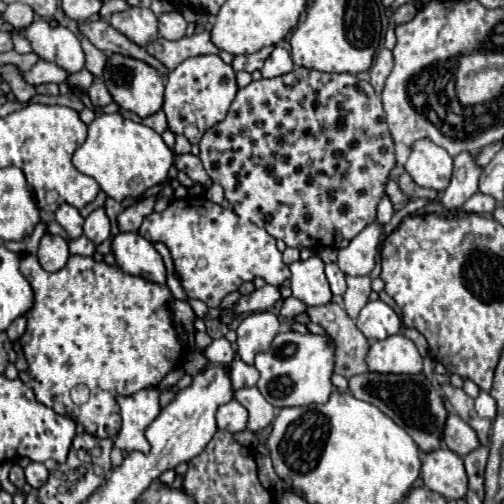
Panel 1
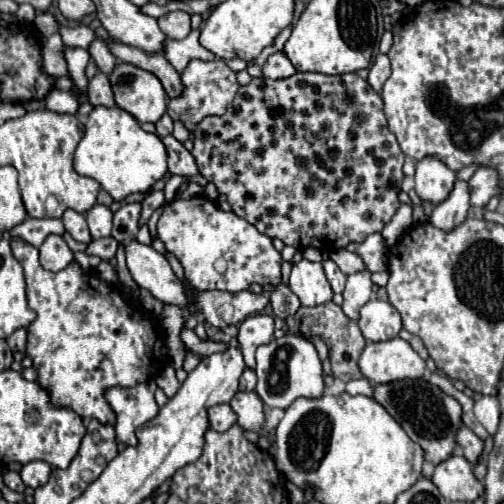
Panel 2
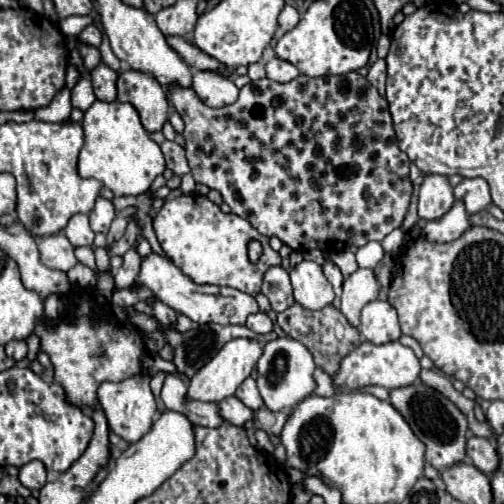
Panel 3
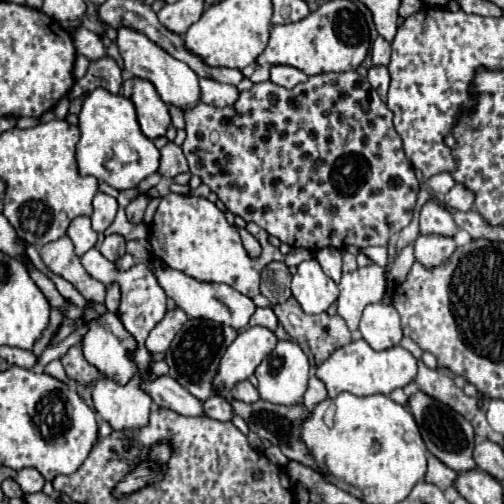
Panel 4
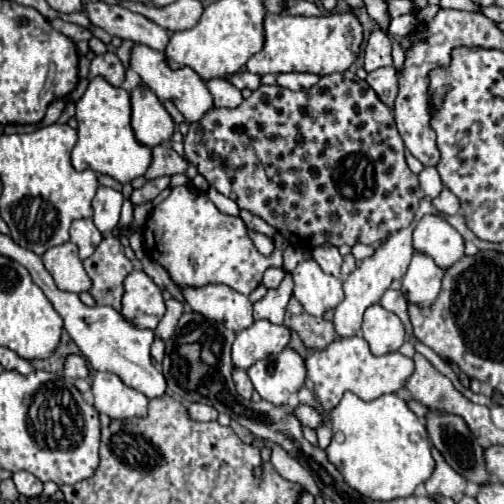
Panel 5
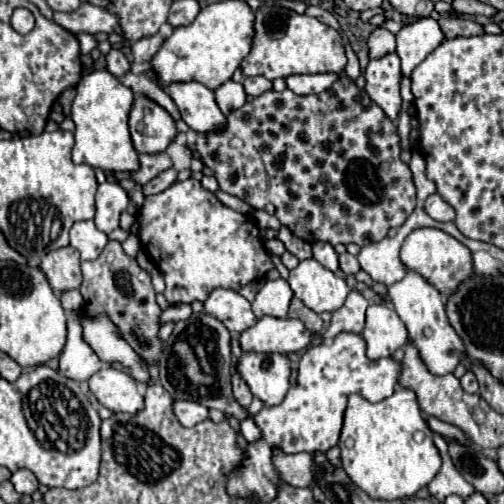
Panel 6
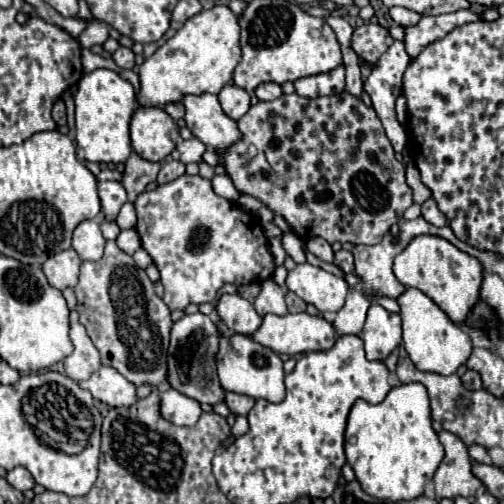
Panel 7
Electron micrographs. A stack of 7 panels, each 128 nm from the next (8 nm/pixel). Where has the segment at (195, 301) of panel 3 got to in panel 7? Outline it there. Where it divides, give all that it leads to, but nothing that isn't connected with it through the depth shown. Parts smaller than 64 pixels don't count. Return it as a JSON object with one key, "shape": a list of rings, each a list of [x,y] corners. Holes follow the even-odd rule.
{"shape":[[[222,294],[216,310],[232,332],[252,336],[262,324],[262,316],[258,316],[252,302],[244,300],[238,294]]]}

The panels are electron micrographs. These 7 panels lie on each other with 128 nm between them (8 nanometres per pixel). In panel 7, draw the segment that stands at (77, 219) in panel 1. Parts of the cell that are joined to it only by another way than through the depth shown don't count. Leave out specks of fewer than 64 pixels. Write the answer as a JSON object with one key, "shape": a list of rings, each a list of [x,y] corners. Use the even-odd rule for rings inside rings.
{"shape":[[[96,220],[80,222],[74,230],[72,248],[78,252],[82,260],[100,260],[104,254],[104,236]]]}

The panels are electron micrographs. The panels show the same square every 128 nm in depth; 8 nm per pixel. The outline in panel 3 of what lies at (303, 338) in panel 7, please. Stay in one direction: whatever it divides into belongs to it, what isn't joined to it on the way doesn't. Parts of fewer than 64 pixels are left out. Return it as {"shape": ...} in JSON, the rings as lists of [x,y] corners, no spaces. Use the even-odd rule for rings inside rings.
{"shape":[[[238,338],[230,340],[204,368],[198,370],[198,374],[188,384],[188,398],[204,400],[204,402],[220,402],[236,392],[236,388],[252,374],[256,368],[258,358],[262,356],[262,344],[258,340],[250,338]]]}

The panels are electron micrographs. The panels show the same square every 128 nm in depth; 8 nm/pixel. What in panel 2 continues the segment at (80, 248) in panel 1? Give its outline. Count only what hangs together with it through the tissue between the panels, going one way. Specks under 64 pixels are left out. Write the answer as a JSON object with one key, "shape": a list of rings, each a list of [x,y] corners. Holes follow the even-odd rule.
{"shape":[[[100,238],[100,240],[94,240],[88,244],[88,254],[94,254],[102,260],[112,260],[118,252],[118,242],[114,238]]]}

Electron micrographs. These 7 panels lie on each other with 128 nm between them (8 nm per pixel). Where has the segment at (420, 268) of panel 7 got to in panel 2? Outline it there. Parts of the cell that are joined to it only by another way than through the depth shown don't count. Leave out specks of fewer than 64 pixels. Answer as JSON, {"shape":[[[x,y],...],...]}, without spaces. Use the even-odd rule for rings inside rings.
{"shape":[[[424,158],[416,162],[416,194],[422,202],[430,202],[432,206],[440,204],[440,200],[448,198],[452,192],[452,184],[456,182],[456,174],[436,158]]]}

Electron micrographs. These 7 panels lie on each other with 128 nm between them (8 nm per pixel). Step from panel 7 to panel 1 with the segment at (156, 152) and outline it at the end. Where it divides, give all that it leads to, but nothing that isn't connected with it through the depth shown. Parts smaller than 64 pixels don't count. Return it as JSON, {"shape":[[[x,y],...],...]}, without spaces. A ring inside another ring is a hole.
{"shape":[[[112,54],[108,58],[106,68],[104,68],[102,80],[104,80],[108,92],[112,94],[114,102],[118,106],[128,110],[128,112],[138,114],[140,118],[148,118],[148,116],[156,114],[164,104],[164,78],[152,66],[148,66],[146,62],[126,58],[126,56],[120,56],[120,54]]]}

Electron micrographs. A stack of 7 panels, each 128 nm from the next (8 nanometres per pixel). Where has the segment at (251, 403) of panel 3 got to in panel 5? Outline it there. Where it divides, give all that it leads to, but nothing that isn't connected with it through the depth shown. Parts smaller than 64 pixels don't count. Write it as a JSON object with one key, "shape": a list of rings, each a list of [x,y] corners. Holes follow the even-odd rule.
{"shape":[[[234,368],[234,382],[236,382],[236,390],[238,390],[238,394],[240,394],[242,398],[250,400],[254,388],[252,388],[252,382],[250,382],[246,370],[242,370],[242,368]]]}

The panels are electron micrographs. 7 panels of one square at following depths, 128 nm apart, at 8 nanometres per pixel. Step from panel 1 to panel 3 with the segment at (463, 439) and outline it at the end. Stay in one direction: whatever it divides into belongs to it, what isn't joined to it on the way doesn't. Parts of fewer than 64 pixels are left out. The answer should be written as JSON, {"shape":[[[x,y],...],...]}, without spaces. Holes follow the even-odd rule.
{"shape":[[[472,436],[468,440],[468,446],[466,446],[466,454],[468,458],[472,460],[472,464],[484,472],[486,476],[492,476],[496,470],[498,470],[498,464],[500,464],[500,456],[496,452],[496,448],[492,446],[492,442],[488,438],[478,438],[478,436]]]}

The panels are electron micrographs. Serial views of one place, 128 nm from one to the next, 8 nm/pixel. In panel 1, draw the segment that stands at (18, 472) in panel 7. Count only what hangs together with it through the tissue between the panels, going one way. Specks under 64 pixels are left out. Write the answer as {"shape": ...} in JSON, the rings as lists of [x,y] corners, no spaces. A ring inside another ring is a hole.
{"shape":[[[30,462],[30,464],[24,468],[24,472],[26,472],[26,480],[28,480],[28,484],[30,484],[32,488],[40,488],[40,486],[48,480],[48,470],[46,470],[46,466],[40,464],[40,462]]]}

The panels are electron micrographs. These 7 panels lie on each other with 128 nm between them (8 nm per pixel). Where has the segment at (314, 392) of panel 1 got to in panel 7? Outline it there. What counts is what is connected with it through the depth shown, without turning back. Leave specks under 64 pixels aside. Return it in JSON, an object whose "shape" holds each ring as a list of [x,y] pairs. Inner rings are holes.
{"shape":[[[220,334],[220,348],[216,352],[216,370],[220,386],[226,392],[246,394],[256,400],[264,398],[268,402],[280,402],[284,398],[284,370],[280,356],[274,350],[254,342],[246,334],[232,334],[232,336]]]}

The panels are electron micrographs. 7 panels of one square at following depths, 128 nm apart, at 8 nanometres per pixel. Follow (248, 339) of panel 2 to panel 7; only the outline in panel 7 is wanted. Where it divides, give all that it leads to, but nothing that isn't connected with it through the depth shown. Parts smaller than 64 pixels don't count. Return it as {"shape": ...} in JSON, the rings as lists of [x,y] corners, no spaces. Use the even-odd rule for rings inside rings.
{"shape":[[[264,280],[262,282],[262,292],[254,300],[254,308],[260,316],[266,316],[266,314],[284,316],[288,310],[286,310],[282,288],[278,284],[274,284],[272,280]]]}

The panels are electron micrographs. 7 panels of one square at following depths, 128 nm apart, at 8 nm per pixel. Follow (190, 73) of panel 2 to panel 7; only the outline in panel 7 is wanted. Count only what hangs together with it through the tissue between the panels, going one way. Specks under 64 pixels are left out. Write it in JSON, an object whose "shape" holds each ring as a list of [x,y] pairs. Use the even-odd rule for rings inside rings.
{"shape":[[[228,84],[222,88],[222,92],[218,94],[222,110],[232,118],[232,120],[240,120],[240,116],[244,116],[250,108],[250,94],[234,84]]]}

